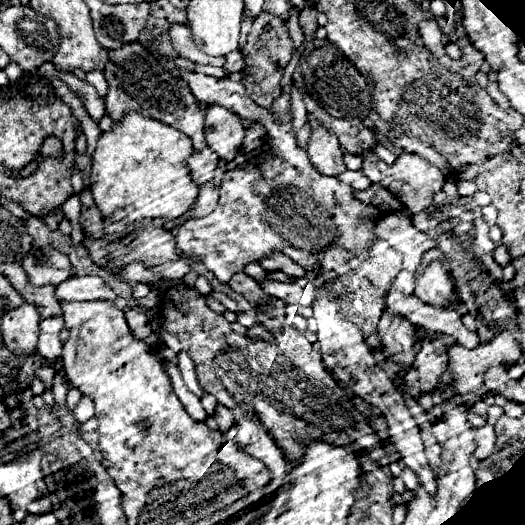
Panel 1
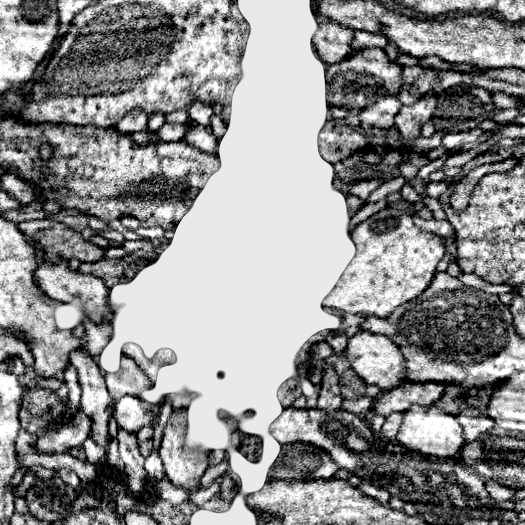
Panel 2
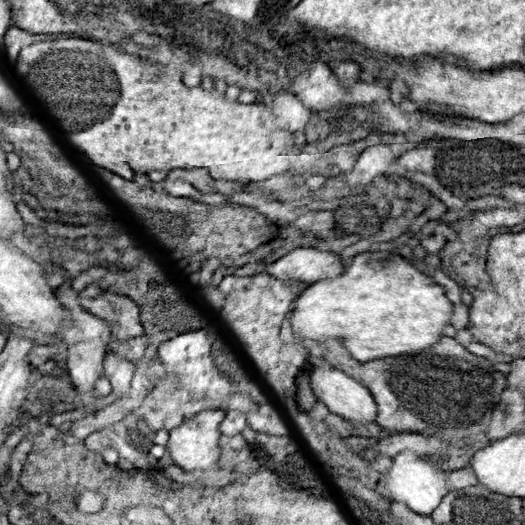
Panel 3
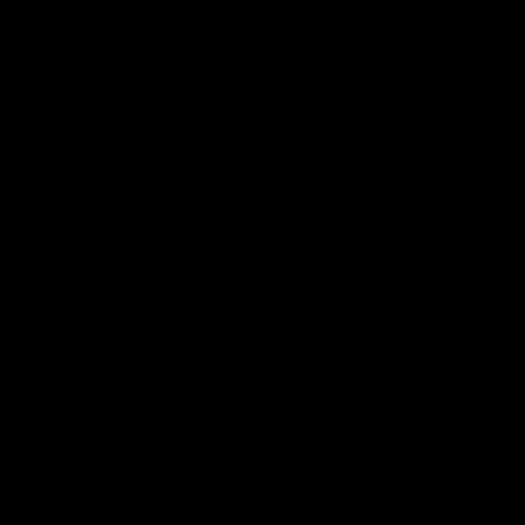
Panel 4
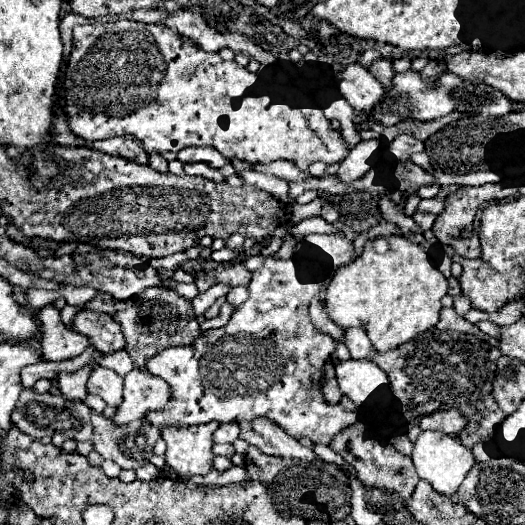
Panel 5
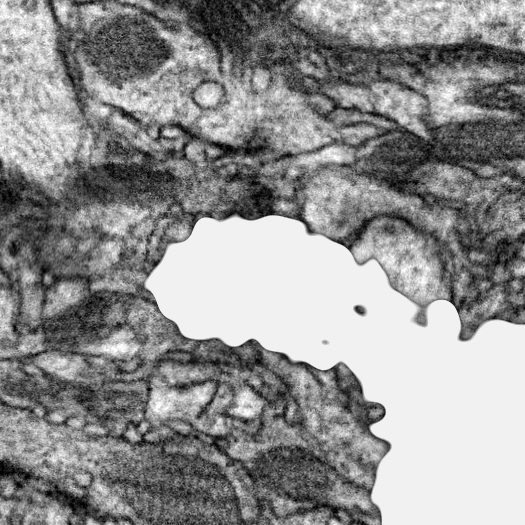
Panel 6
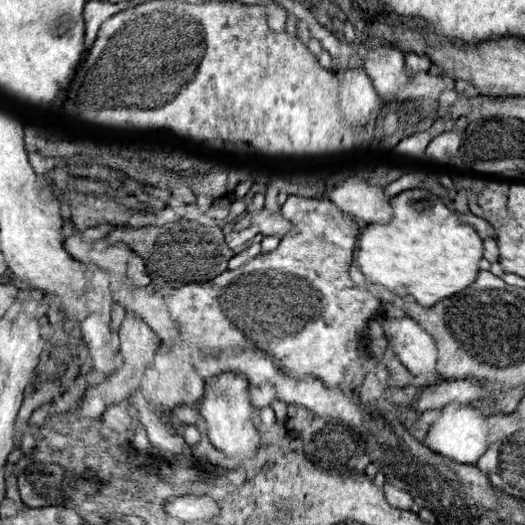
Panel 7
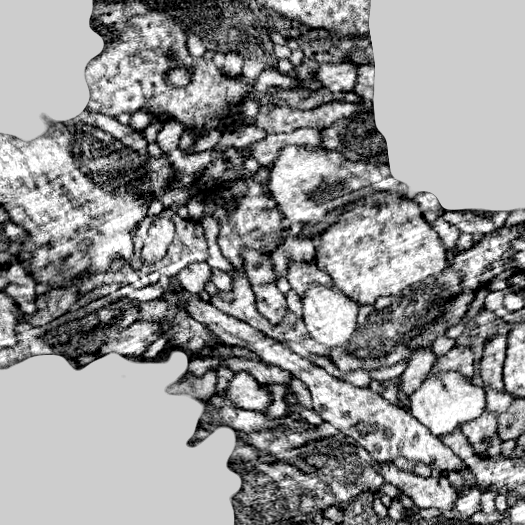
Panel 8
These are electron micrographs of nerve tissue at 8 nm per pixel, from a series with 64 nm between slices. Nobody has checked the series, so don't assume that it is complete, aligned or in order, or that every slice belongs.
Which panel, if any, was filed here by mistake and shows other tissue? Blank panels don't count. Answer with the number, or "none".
none

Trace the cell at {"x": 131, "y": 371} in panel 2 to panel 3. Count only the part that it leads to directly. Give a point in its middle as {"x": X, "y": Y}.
{"x": 120, "y": 372}

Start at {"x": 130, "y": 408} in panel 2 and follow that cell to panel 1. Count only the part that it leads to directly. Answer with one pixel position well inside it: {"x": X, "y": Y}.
{"x": 277, "y": 197}

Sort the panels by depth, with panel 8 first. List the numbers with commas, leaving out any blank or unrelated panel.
8, 6, 1, 5, 3, 7, 2

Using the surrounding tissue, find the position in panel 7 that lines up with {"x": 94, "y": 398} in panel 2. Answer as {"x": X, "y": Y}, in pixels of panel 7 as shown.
{"x": 107, "y": 372}

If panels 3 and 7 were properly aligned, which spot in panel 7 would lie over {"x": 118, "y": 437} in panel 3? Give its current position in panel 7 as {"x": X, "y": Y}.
{"x": 141, "y": 414}

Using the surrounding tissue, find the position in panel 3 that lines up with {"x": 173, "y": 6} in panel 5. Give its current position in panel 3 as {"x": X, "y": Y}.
{"x": 137, "y": 32}

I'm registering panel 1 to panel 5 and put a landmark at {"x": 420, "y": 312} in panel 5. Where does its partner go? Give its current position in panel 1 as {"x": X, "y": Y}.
{"x": 138, "y": 140}

